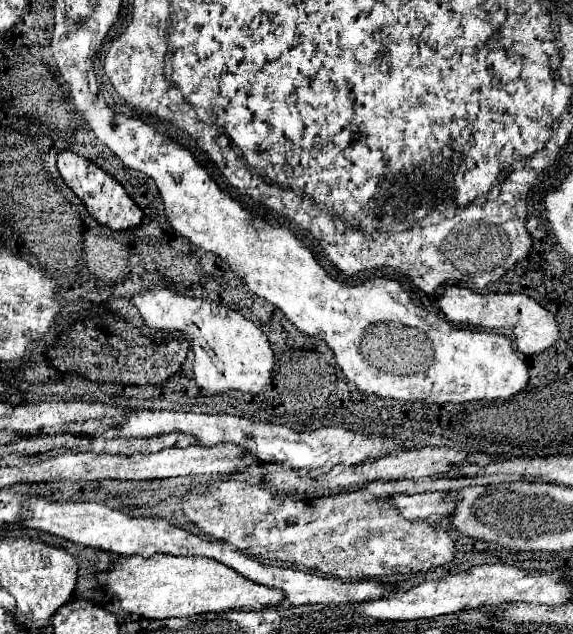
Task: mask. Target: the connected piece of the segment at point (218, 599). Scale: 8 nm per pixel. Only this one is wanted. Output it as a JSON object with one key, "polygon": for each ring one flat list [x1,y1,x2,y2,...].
{"polygon":[[153,554,149,558,143,556,121,556,113,568,107,570,107,580,103,590,111,596,121,600,121,608,129,614,137,614,143,618,185,618,185,616,195,616,201,612,227,612,233,608,241,610,259,610,259,608,269,608,277,606,283,598,283,594,277,588,267,588,261,584,255,584,251,580,245,580,239,572,233,568,213,562,211,558,177,558,177,556,167,556,167,554]]}

